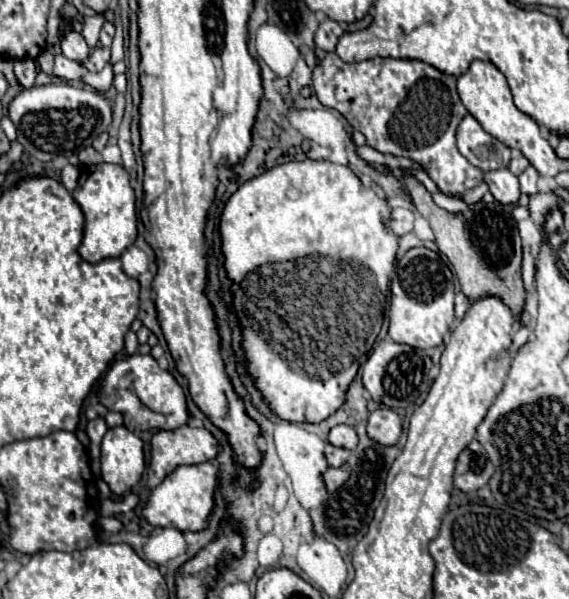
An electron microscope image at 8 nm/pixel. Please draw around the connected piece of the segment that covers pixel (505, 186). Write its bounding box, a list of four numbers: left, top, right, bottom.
[483,170,519,206]

